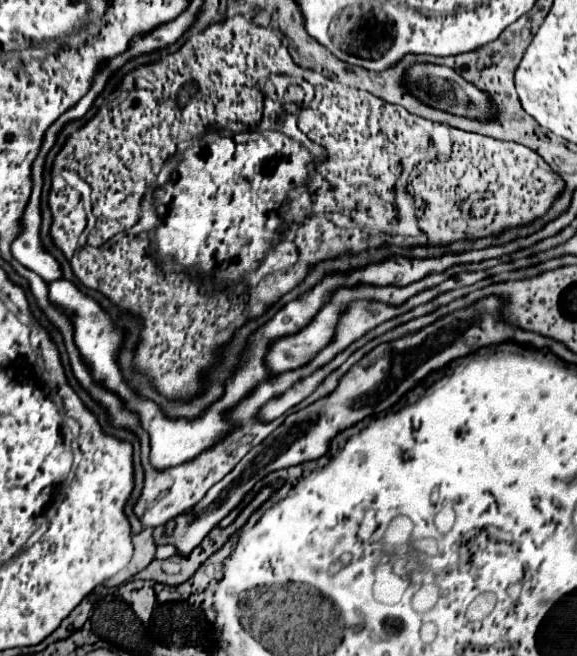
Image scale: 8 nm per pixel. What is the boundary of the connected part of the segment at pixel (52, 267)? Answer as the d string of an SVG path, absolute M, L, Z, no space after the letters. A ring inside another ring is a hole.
M33 190L23 222L25 222L25 230L11 246L13 256L47 282L63 278L61 264L57 262L55 256L51 256L45 250L41 240L41 192Z

